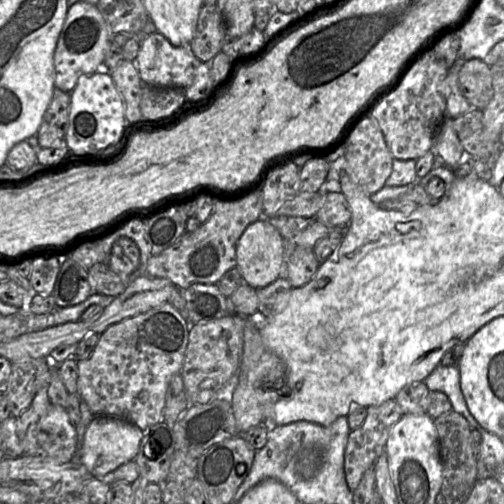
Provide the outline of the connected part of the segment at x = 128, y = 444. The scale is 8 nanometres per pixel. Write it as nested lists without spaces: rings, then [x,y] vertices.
[[[95,417],[84,434],[81,464],[93,478],[107,480],[110,473],[135,459],[142,437],[142,430],[124,419]]]

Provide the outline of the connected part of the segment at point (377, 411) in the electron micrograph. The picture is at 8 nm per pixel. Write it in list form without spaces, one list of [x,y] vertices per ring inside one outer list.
[[[390,399],[378,406],[368,407],[367,417],[363,424],[357,429],[350,431],[344,453],[345,479],[350,491],[355,491],[365,471],[370,467],[374,467],[377,457],[385,453],[389,433],[402,415],[402,410],[396,400]]]

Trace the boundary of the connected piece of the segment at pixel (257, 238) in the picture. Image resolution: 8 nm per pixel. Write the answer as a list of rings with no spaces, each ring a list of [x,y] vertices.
[[[261,217],[247,226],[236,245],[236,261],[244,283],[255,289],[268,286],[284,273],[284,240],[269,219]]]

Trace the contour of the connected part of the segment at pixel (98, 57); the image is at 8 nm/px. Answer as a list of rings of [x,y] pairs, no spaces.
[[[78,1],[68,9],[54,53],[55,87],[71,93],[81,75],[91,75],[104,63],[112,34],[97,5]]]

